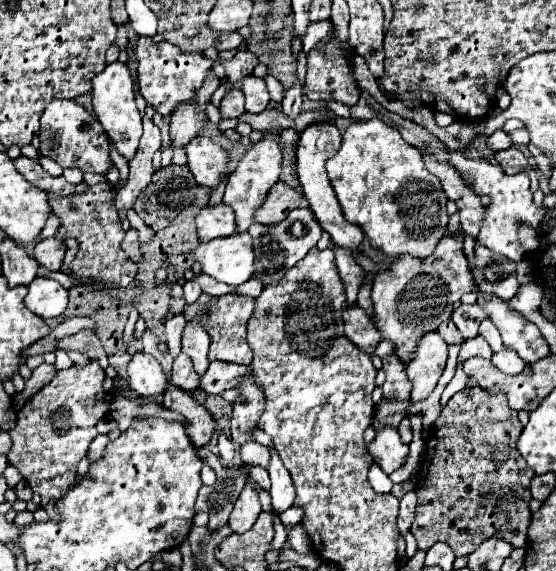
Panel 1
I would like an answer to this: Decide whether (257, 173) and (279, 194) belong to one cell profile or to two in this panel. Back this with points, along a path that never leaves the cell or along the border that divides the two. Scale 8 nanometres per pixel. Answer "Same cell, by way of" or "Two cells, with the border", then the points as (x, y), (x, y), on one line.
Two cells, with the border (254, 223), (254, 211), (264, 202), (264, 197), (271, 189), (271, 186), (280, 181)

